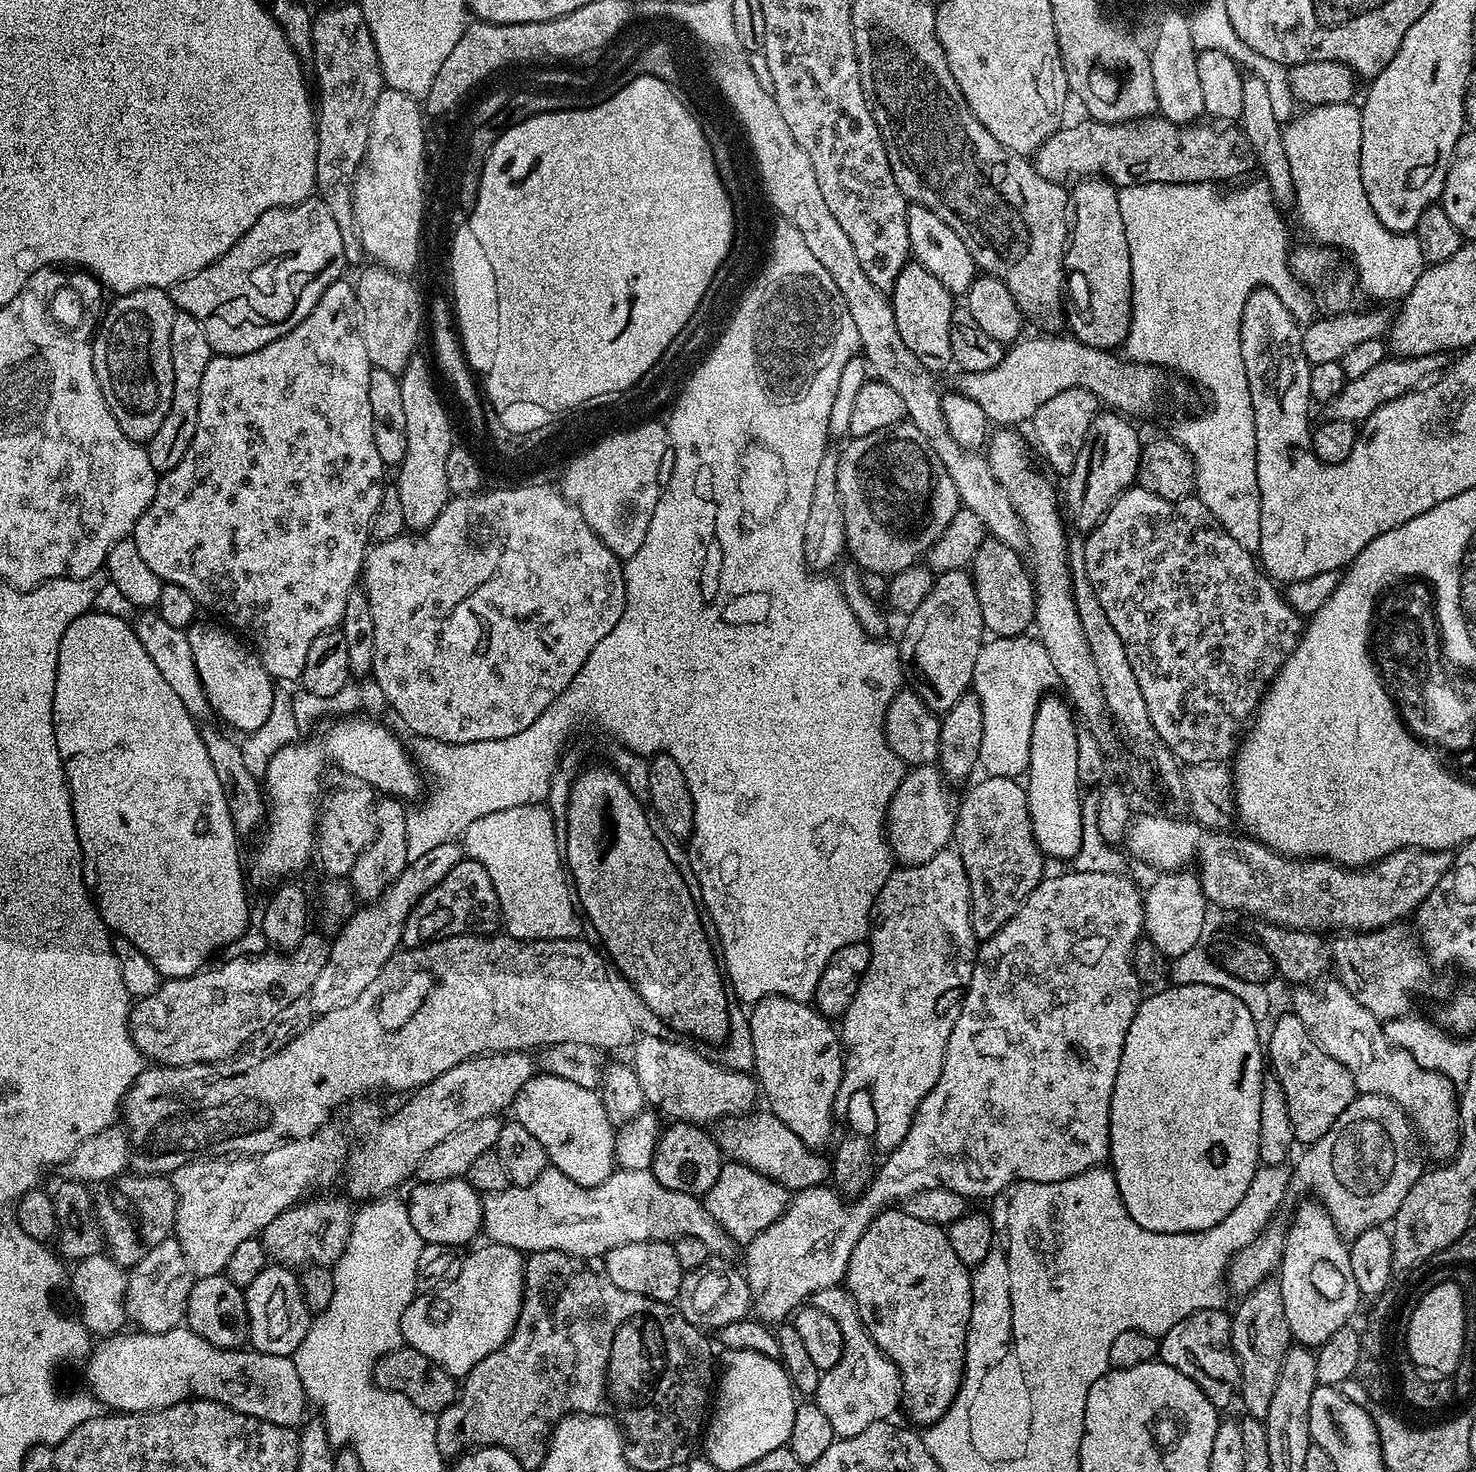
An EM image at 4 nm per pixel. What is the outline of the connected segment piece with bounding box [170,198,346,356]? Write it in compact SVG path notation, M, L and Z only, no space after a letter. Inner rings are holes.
M309 198L285 208L266 210L266 214L262 214L262 218L258 218L258 222L254 222L254 226L250 226L250 230L246 230L230 250L226 250L226 254L219 256L213 264L207 264L202 271L172 285L170 295L179 311L198 318L213 353L241 356L262 350L262 346L294 330L294 326L314 310L326 286L341 279L343 268L346 268L346 261L342 230L338 222L334 222L330 210L326 210L326 202Z

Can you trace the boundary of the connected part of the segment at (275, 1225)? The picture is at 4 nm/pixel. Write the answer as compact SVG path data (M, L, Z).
M347 1199L312 1200L287 1208L262 1233L264 1252L267 1259L281 1268L303 1270L309 1264L335 1265L336 1259L344 1253L350 1238L354 1208Z

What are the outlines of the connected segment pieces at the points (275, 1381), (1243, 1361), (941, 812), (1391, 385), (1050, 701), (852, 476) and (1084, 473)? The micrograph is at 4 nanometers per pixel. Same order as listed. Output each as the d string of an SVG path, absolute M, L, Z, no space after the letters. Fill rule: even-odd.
M187 1326L171 1328L165 1332L125 1330L115 1336L103 1337L97 1344L100 1345L97 1348L95 1345L87 1353L86 1363L83 1365L84 1376L92 1387L91 1395L103 1407L104 1404L108 1407L105 1409L116 1414L153 1412L159 1408L181 1404L183 1400L192 1397L213 1400L216 1404L225 1404L235 1412L254 1416L280 1427L294 1428L303 1421L304 1410L308 1407L308 1399L296 1363L289 1356L262 1354L255 1350L238 1348L219 1348L206 1342L206 1338L194 1334Z
M1272 1278L1264 1280L1245 1293L1241 1300L1240 1306L1232 1314L1232 1350L1240 1368L1238 1392L1242 1394L1245 1413L1263 1420L1269 1414L1270 1399L1278 1384L1282 1362L1292 1347L1292 1332L1286 1321L1279 1281Z
M935 763L918 764L905 771L888 807L886 821L888 844L901 865L930 862L934 854L945 851L953 843L957 809L944 787L946 781Z
M1443 355L1386 358L1378 362L1378 366L1373 366L1367 374L1361 374L1359 378L1344 383L1339 394L1333 400L1327 401L1327 419L1341 420L1351 424L1363 422L1367 416L1374 414L1374 410L1378 410L1378 406L1421 387L1429 378L1435 377L1445 367L1445 364L1446 360Z
M1048 694L1037 706L1034 716L1033 733L1030 734L1029 764L1026 773L1026 791L1028 793L1028 809L1032 815L1032 829L1034 838L1038 842L1045 857L1056 860L1071 861L1082 846L1082 830L1084 829L1085 805L1080 804L1080 740L1076 737L1076 720L1069 701Z
M901 422L881 432L849 439L847 443L838 452L838 494L844 507L846 552L849 557L852 555L857 560L853 561L863 571L876 571L891 578L915 565L943 534L955 512L962 507L958 490L954 490L954 482L950 474L946 474L942 458L930 450L930 442L926 442L918 426Z
M1104 410L1096 415L1094 422L1088 431L1088 442L1085 444L1082 454L1078 454L1078 462L1074 462L1074 470L1067 476L1068 504L1066 500L1066 514L1070 524L1077 528L1081 534L1087 534L1100 523L1100 519L1106 514L1106 510L1114 503L1127 488L1137 483L1136 472L1140 468L1140 449L1142 439L1132 429L1133 421L1125 418L1115 410Z

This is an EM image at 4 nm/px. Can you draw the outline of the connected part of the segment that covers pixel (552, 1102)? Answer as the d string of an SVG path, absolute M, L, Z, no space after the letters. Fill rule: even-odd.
M538 1072L515 1096L512 1114L530 1134L534 1135L534 1138L538 1139L538 1142L541 1142L542 1148L549 1156L549 1163L579 1185L585 1185L587 1188L600 1185L612 1171L615 1171L613 1142L616 1128L610 1122L606 1108L602 1105L600 1095L595 1089L578 1086L577 1083L569 1082L566 1078L558 1078L557 1075Z

